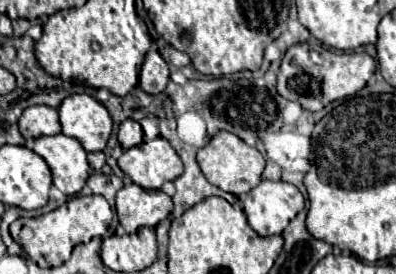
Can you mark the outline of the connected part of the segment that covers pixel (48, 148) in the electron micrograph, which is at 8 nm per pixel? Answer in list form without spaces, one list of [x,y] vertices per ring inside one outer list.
[[[65,134],[43,136],[35,140],[33,150],[47,162],[53,174],[53,184],[63,194],[73,196],[85,186],[91,168],[87,162],[87,152],[79,140]]]

